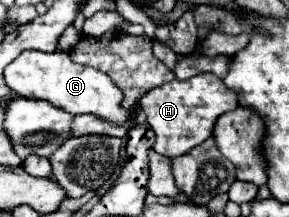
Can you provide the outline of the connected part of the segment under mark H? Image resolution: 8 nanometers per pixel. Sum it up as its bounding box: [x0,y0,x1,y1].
[140,73,238,157]

